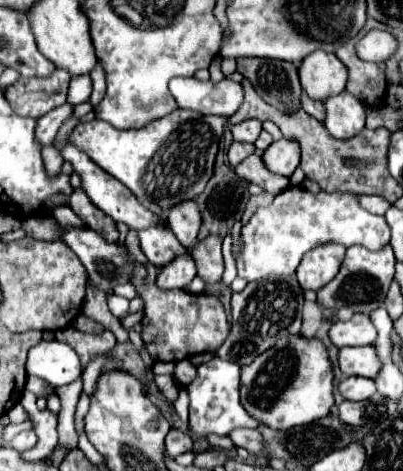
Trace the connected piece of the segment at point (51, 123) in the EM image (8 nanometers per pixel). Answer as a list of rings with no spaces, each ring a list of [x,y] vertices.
[[[63,103],[59,107],[55,107],[55,111],[49,111],[47,115],[41,115],[41,119],[37,119],[37,139],[41,145],[51,145],[59,127],[63,125],[65,119],[69,119],[73,115],[73,105],[71,103]]]

